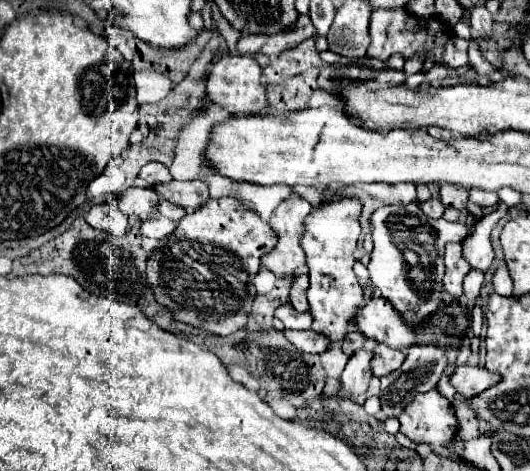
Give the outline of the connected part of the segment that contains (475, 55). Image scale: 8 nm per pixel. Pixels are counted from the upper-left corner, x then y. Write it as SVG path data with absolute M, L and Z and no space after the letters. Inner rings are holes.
M469 45L469 65L479 73L479 75L493 75L495 67L483 57L483 53L479 51L479 45Z

